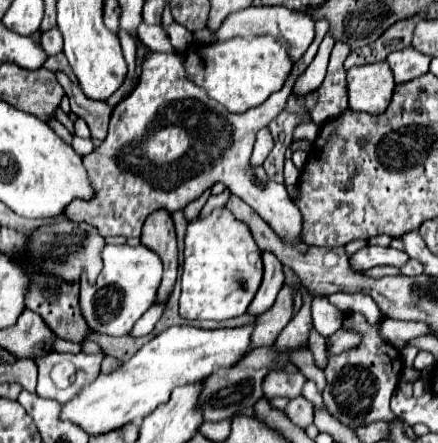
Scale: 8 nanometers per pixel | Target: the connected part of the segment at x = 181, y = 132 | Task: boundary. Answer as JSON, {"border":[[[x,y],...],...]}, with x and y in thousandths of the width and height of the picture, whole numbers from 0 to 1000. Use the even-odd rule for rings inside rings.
{"border":[[[721,47],[719,70],[715,97],[669,147],[651,196],[623,210],[596,242],[568,246],[550,260],[523,255],[463,201],[450,201],[450,192],[432,183],[409,124],[340,120],[313,196],[258,246],[267,260],[253,264],[240,318],[208,350],[189,354],[189,372],[221,445],[208,454],[171,449],[148,472],[148,490],[162,499],[203,499],[203,508],[231,521],[231,535],[317,535],[331,494],[349,476],[413,476],[432,454],[459,445],[459,436],[491,413],[509,413],[537,445],[573,463],[646,544],[683,562],[705,562],[687,549],[687,481],[660,449],[651,418],[614,404],[600,377],[578,377],[568,350],[582,323],[582,300],[596,287],[610,287],[619,269],[651,246],[678,174],[712,140],[751,70],[749,50]]]}

